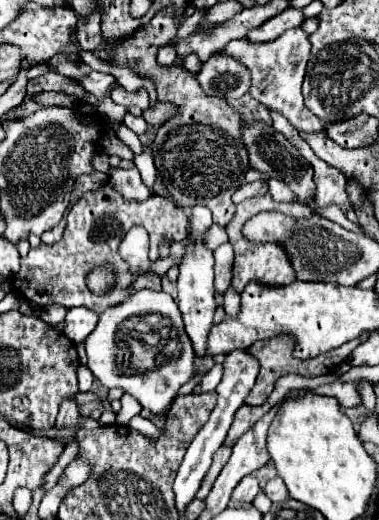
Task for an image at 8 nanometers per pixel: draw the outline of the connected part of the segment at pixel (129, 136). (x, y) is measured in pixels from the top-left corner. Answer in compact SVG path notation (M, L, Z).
M120 124L116 136L122 140L135 154L140 154L143 151L142 143L137 135L127 128L124 124Z

